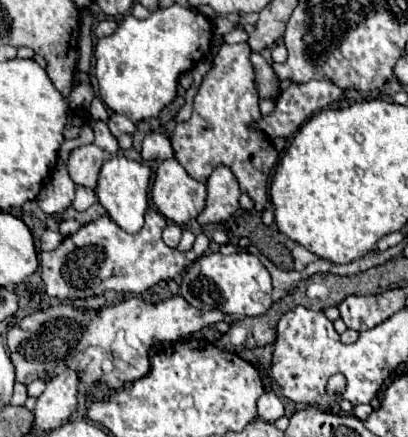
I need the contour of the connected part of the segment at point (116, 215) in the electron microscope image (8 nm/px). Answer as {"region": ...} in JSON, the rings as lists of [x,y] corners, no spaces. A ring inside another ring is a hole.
{"region":[[[114,156],[102,164],[96,196],[98,202],[106,208],[108,216],[126,232],[138,232],[144,226],[144,212],[148,208],[148,186],[150,186],[150,168],[142,162],[130,160],[126,156]]]}

